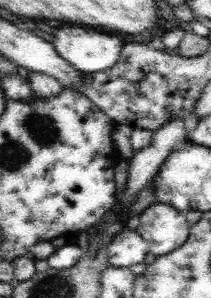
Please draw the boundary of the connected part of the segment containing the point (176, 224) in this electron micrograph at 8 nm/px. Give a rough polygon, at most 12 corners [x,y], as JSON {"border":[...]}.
{"border":[[156,203],[143,210],[136,232],[153,255],[187,241],[185,213]]}

